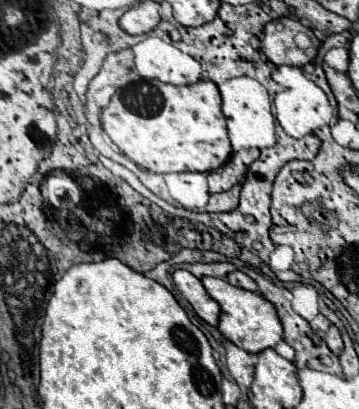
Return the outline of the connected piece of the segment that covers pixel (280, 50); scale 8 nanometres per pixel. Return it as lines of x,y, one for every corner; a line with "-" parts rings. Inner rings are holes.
282,17
278,21
270,21
264,27
262,37
262,53
274,63
274,65
290,65
290,67
304,67
316,57
320,41
314,37
314,33
304,27
298,19
-
306,33
312,39
312,45
308,49
302,49
296,45
296,35

